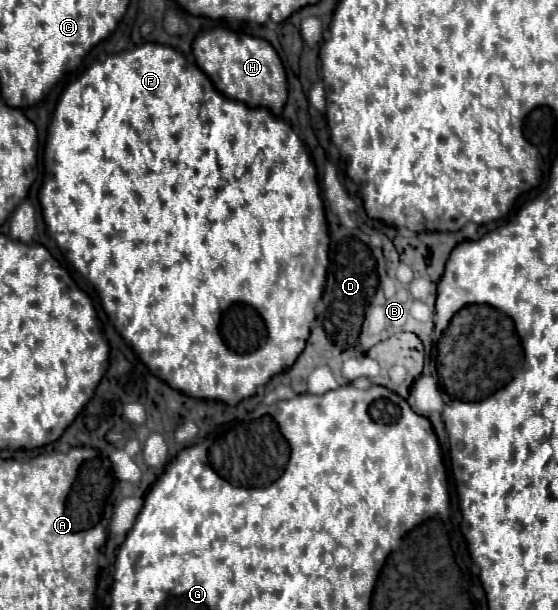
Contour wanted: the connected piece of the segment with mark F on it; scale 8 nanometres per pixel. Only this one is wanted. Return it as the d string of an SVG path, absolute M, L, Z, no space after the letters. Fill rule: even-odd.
M148 42L114 54L104 62L95 62L67 85L48 128L44 174L44 186L40 188L38 198L48 234L66 254L66 260L96 286L110 322L134 348L152 376L186 396L236 406L244 398L254 396L270 378L288 370L296 362L310 334L314 306L322 296L330 238L320 188L316 184L316 168L302 146L302 140L286 122L274 118L264 108L250 110L242 102L224 98L214 90L206 74L202 74L196 64L190 64L180 52L170 46ZM234 304L242 304L242 310L228 310Z

